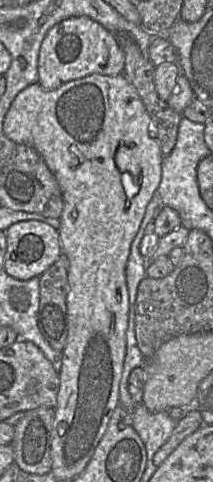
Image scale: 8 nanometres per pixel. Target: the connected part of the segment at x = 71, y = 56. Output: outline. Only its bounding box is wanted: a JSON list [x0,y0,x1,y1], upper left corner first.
[38,16,125,90]

